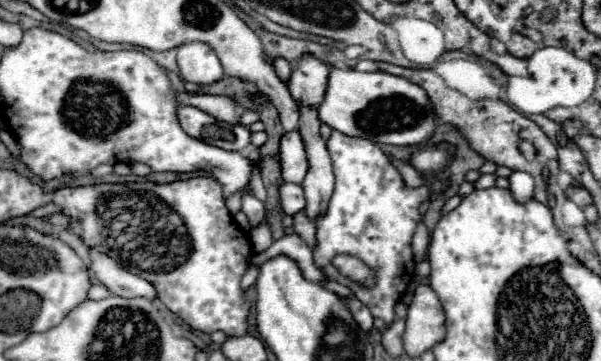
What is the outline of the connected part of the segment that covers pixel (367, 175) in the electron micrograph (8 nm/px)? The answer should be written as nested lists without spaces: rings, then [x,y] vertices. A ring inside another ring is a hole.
[[[332,132],[330,140],[326,142],[328,146],[328,154],[332,160],[332,166],[336,168],[336,190],[330,198],[328,204],[328,214],[320,216],[316,220],[316,238],[318,238],[318,246],[314,248],[314,262],[318,266],[322,266],[328,274],[330,280],[336,280],[344,286],[348,286],[356,298],[360,302],[364,302],[372,316],[382,318],[386,324],[390,324],[394,320],[394,304],[402,298],[402,294],[406,292],[412,276],[414,276],[414,258],[412,258],[412,250],[410,250],[410,240],[414,236],[414,230],[418,226],[418,222],[422,220],[420,214],[420,204],[428,198],[428,188],[426,186],[418,186],[418,188],[408,188],[400,176],[400,172],[390,164],[388,156],[370,140],[366,138],[350,138],[342,132]],[[338,254],[350,254],[360,258],[368,268],[374,270],[374,286],[372,288],[356,288],[356,282],[352,282],[350,278],[346,278],[344,274],[340,274],[334,266],[332,266],[332,258],[336,258]]]

